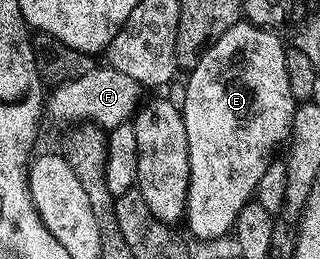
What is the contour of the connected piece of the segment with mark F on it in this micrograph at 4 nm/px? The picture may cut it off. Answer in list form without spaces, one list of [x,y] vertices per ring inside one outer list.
[[[95,65],[79,79],[59,83],[50,92],[44,103],[44,111],[49,118],[51,115],[58,123],[94,124],[106,129],[127,122],[139,110],[138,98],[144,94],[143,88],[132,81],[132,77],[124,77],[124,73],[113,71],[108,65]]]

